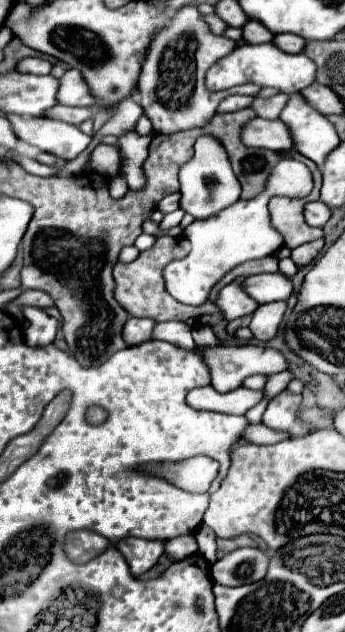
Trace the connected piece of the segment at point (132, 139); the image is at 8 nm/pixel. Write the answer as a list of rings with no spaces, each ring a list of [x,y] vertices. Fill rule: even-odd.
[[[134,130],[120,136],[120,150],[124,152],[122,172],[128,180],[130,190],[140,190],[144,186],[144,174],[140,170],[142,160],[148,156],[148,144],[152,136],[140,136]]]

